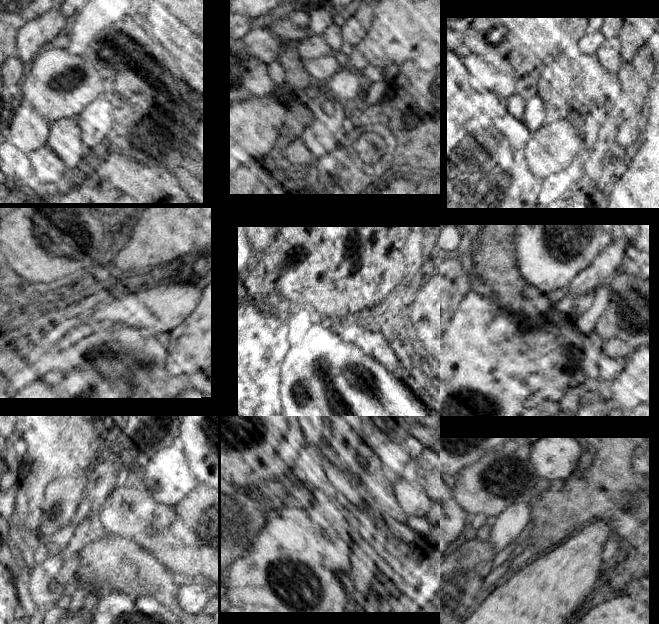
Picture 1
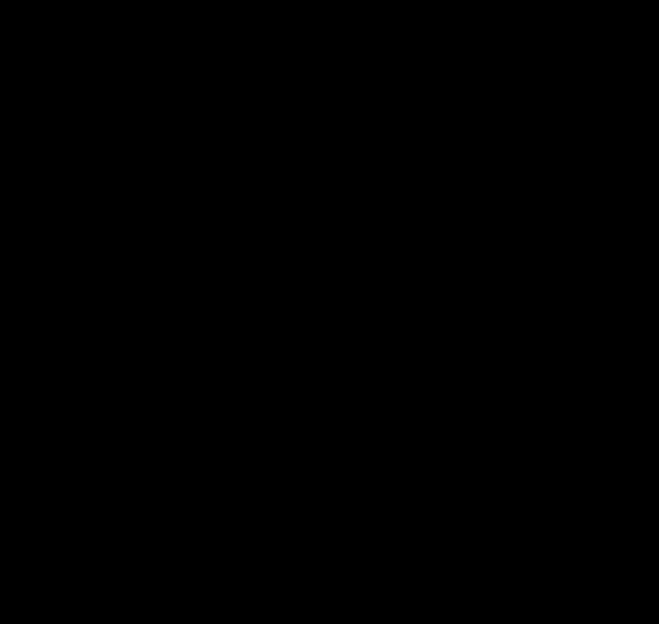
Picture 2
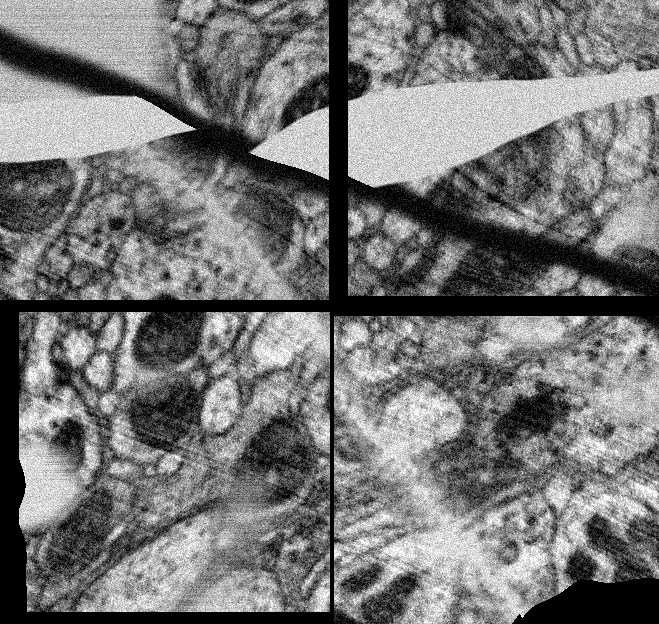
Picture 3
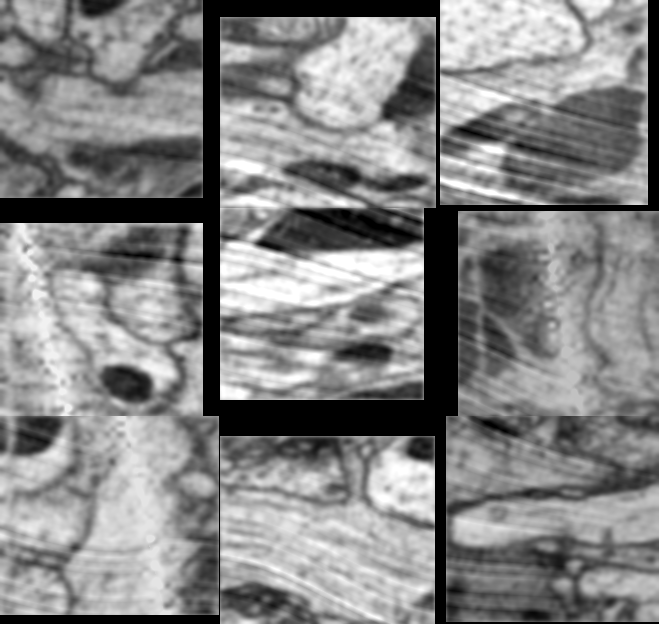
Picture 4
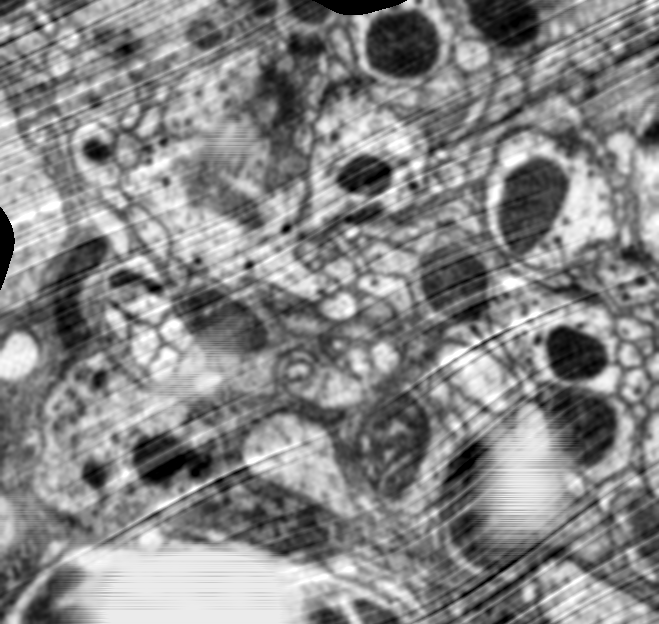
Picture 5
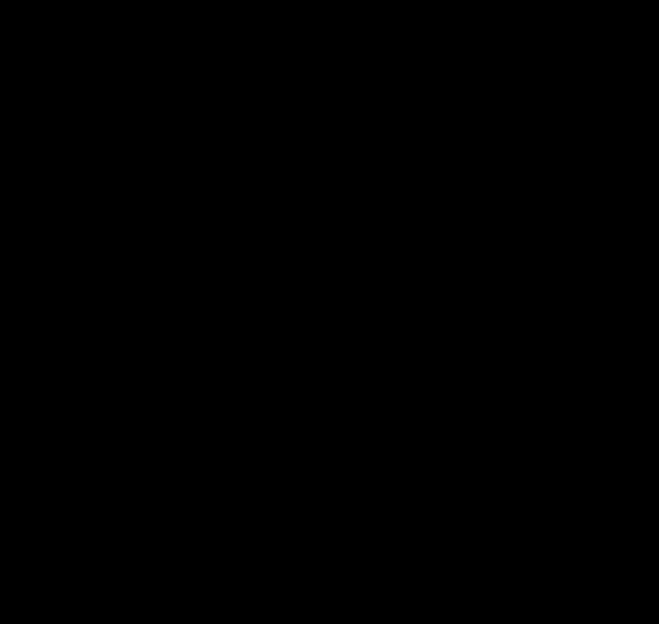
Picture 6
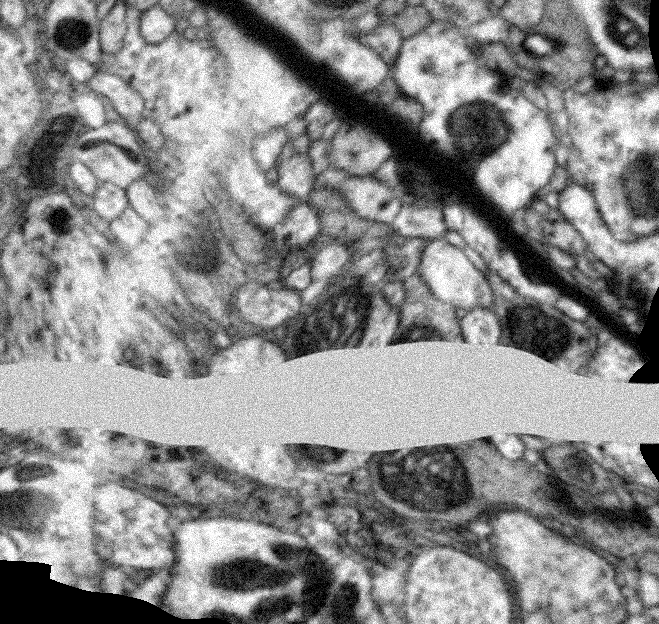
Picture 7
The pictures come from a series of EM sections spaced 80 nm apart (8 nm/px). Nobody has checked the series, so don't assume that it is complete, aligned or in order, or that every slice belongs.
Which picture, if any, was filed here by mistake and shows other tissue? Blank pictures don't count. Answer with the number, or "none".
4

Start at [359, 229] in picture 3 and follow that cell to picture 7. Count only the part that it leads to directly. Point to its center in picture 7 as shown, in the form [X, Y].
[372, 201]

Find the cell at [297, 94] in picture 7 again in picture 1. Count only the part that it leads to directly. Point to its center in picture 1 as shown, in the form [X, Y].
[296, 585]

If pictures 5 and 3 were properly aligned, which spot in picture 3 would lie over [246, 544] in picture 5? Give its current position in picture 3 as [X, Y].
[467, 506]

